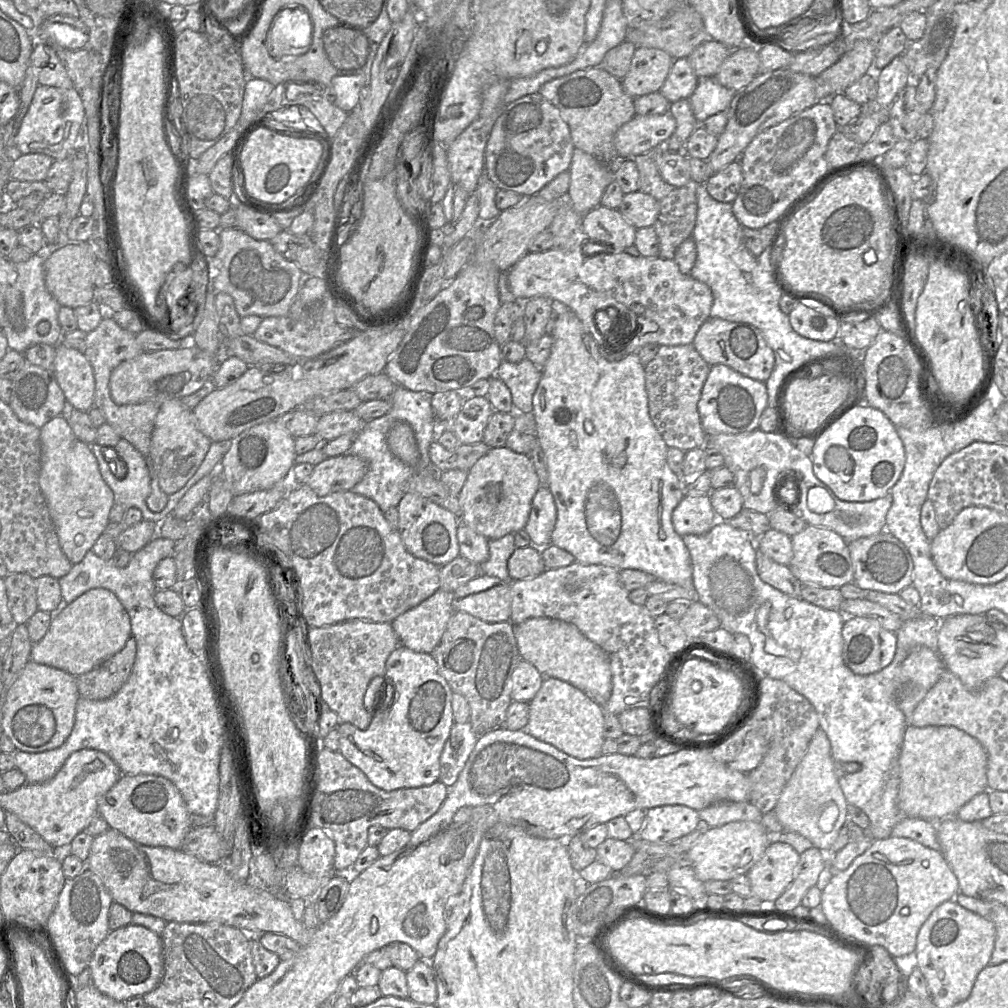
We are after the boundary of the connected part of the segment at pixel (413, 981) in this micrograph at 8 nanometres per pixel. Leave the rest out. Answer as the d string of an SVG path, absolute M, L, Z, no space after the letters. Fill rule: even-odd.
M420 959L406 973L409 999L423 1004L435 1004L437 987L429 960Z

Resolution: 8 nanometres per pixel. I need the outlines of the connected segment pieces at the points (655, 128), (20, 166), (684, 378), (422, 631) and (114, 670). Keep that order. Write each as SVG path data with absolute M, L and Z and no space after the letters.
M669 111L660 115L635 115L618 129L614 146L620 159L634 160L655 147L664 146L675 128L676 121Z
M44 153L17 154L10 168L10 180L43 181L53 162Z
M692 344L660 346L656 356L645 366L645 385L650 418L668 447L684 452L707 443L698 412L698 402L711 366Z
M439 588L419 605L395 618L391 625L400 645L414 652L431 654L454 613L452 600L453 592Z
M131 636L121 651L93 670L76 677L80 697L105 700L115 695L128 680L136 653L137 643Z

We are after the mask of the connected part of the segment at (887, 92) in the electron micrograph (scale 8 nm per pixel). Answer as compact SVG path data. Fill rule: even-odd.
M902 55L896 56L877 76L875 100L882 107L889 107L899 92L910 83L911 79Z

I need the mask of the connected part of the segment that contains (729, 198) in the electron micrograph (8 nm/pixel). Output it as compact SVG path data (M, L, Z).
M733 161L715 172L705 183L709 195L721 203L733 203L739 194L743 180L740 161Z

